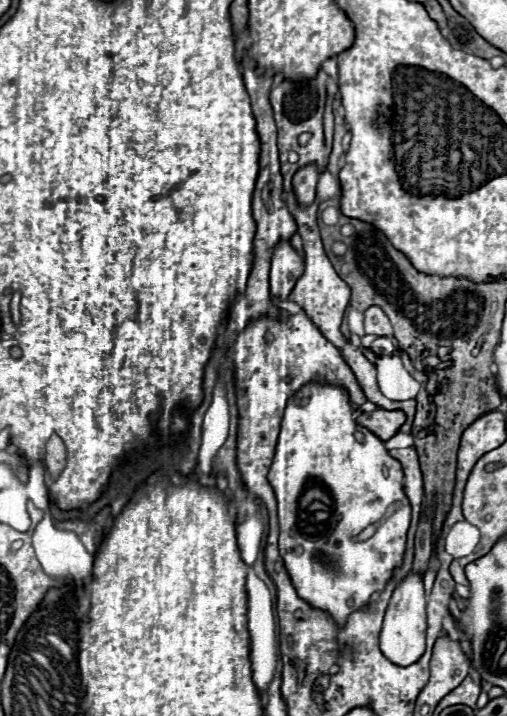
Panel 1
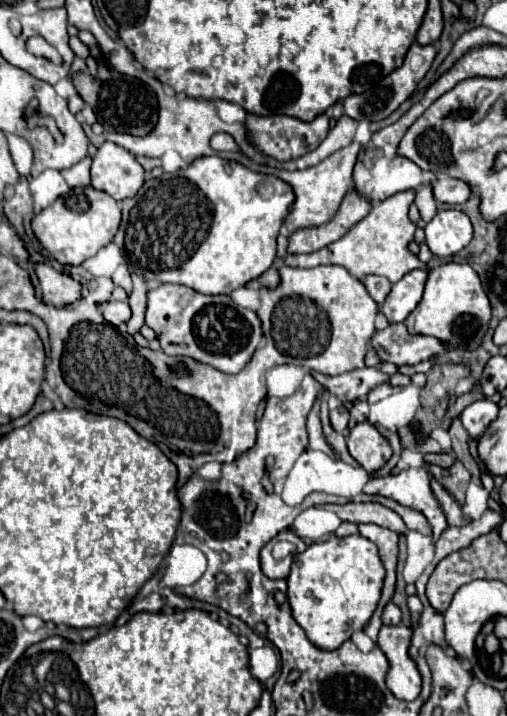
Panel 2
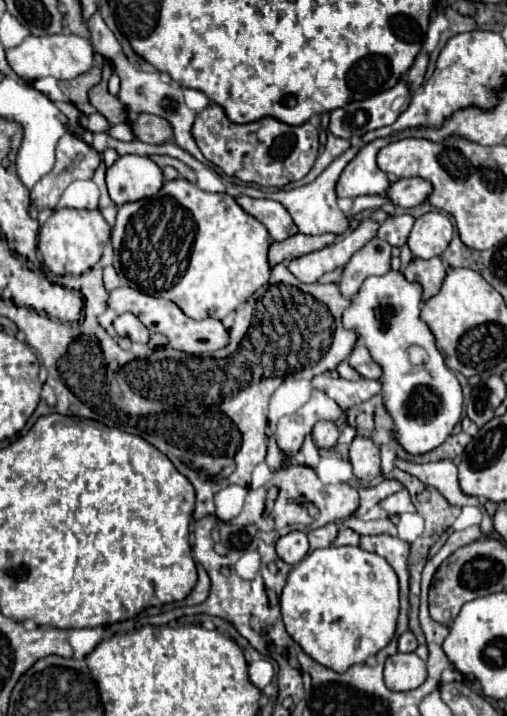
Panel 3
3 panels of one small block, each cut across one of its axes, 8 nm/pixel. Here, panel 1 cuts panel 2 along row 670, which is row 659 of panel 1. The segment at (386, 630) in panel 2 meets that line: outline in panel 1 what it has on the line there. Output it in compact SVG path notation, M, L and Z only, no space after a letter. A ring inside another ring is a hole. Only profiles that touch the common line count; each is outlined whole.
M410 570L402 580L398 580L394 594L390 598L380 634L380 650L392 664L410 666L420 660L424 648L426 648L426 592L422 574Z

